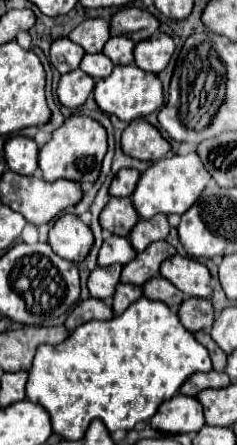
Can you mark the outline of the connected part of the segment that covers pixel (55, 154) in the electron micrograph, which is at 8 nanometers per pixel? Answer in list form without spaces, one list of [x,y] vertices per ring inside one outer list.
[[[71,116],[61,128],[53,132],[53,138],[39,152],[39,170],[47,182],[55,180],[75,180],[81,184],[95,182],[101,172],[101,162],[107,154],[107,130],[87,116]]]

